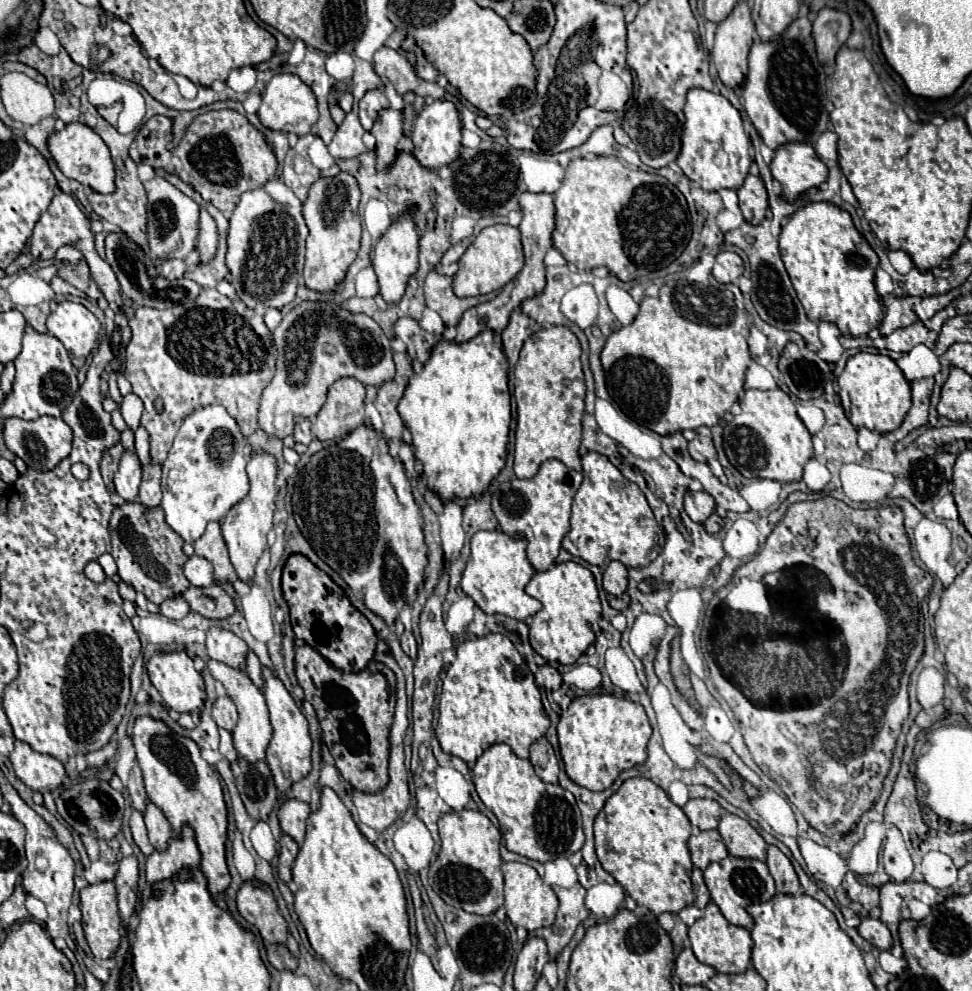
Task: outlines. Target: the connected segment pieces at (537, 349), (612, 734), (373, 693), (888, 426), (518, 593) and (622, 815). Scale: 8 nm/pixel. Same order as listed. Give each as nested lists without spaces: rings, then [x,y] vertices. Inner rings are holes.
[[[564,326],[544,328],[532,334],[522,350],[520,358],[514,366],[514,396],[516,396],[516,446],[514,446],[514,474],[518,478],[532,478],[540,464],[546,460],[560,460],[572,470],[582,470],[580,466],[580,440],[582,440],[582,416],[584,416],[584,396],[586,382],[580,364],[580,342],[578,338]]]
[[[586,694],[574,698],[560,714],[558,742],[564,770],[572,782],[588,790],[606,790],[626,768],[642,764],[648,758],[646,746],[652,736],[642,704],[614,694]]]
[[[308,644],[298,646],[294,664],[296,664],[298,684],[304,690],[304,700],[308,700],[312,704],[312,708],[316,710],[316,716],[318,716],[318,722],[320,722],[320,728],[324,734],[324,742],[326,742],[332,758],[336,760],[336,768],[340,770],[342,778],[346,782],[350,782],[354,786],[354,790],[360,790],[366,794],[380,792],[388,784],[388,748],[390,748],[388,732],[390,732],[390,724],[394,718],[394,702],[396,702],[394,672],[390,668],[386,668],[384,664],[372,660],[362,672],[344,674],[344,672],[336,670],[332,664],[328,664],[328,660],[324,660]]]
[[[858,352],[846,364],[846,370],[838,376],[840,400],[846,412],[846,418],[854,428],[868,428],[878,434],[888,434],[900,428],[904,416],[912,406],[910,384],[904,380],[904,374],[896,362],[882,354]]]
[[[500,530],[476,532],[472,536],[470,560],[462,572],[462,590],[474,600],[474,604],[486,614],[504,614],[514,620],[532,618],[542,604],[524,592],[526,584],[532,580],[534,568],[526,560],[524,540],[514,540],[504,536]]]
[[[628,778],[596,816],[594,836],[602,868],[614,876],[638,906],[648,908],[652,914],[676,914],[694,904],[696,894],[690,882],[692,862],[686,848],[690,820],[652,780]]]

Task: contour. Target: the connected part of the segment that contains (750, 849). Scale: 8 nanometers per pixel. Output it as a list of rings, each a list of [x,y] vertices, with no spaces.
[[[724,814],[720,818],[718,832],[720,832],[730,856],[754,858],[754,860],[760,860],[760,862],[766,860],[764,838],[750,826],[750,822],[742,820],[740,816]]]

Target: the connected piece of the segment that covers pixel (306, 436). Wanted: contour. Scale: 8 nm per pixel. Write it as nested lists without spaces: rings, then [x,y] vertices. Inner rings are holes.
[[[310,420],[300,422],[300,424],[294,428],[294,440],[296,440],[296,442],[308,446],[308,444],[312,442],[312,438],[314,438],[314,434],[312,434],[312,422],[310,422]]]

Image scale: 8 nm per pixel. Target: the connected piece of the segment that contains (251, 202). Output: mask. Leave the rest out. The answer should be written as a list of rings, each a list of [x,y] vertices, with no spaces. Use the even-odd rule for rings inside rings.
[[[278,178],[262,188],[244,192],[230,216],[226,266],[232,274],[232,286],[238,298],[248,308],[254,310],[262,304],[282,310],[294,300],[298,280],[302,280],[306,236],[308,226],[302,216],[302,202]]]

